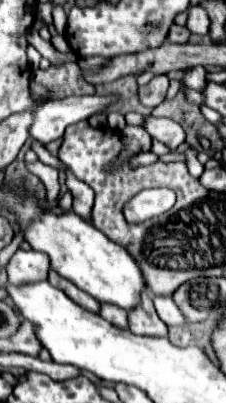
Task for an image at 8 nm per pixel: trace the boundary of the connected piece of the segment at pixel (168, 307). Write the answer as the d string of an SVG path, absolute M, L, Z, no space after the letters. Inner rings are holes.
M154 296L154 306L158 310L158 316L168 324L168 326L184 326L186 318L184 314L180 314L180 308L176 306L176 302L168 296Z

